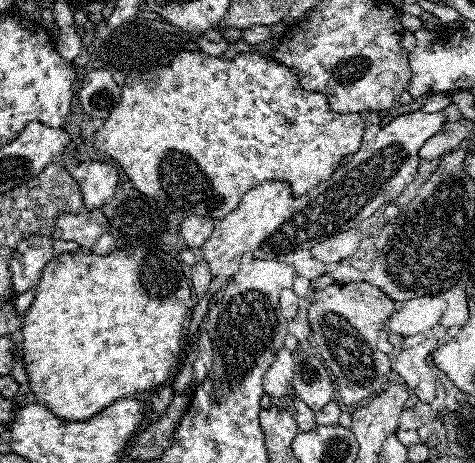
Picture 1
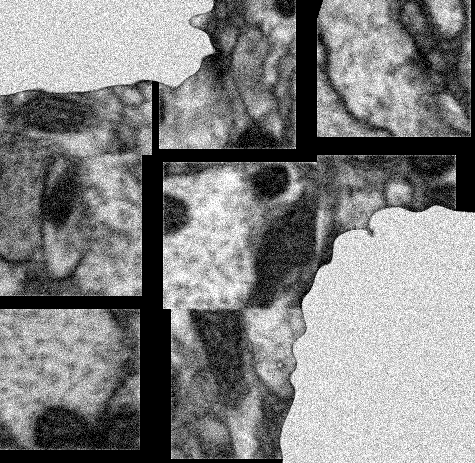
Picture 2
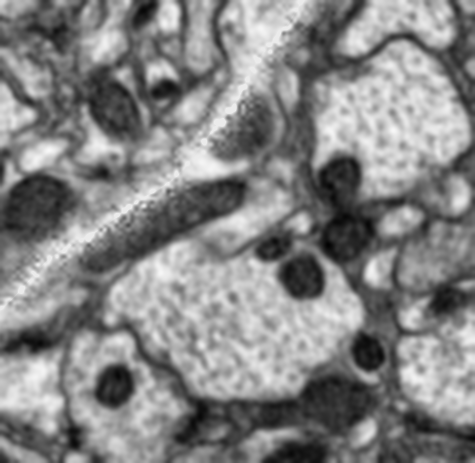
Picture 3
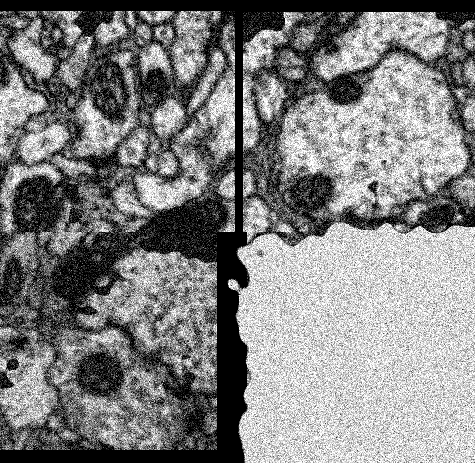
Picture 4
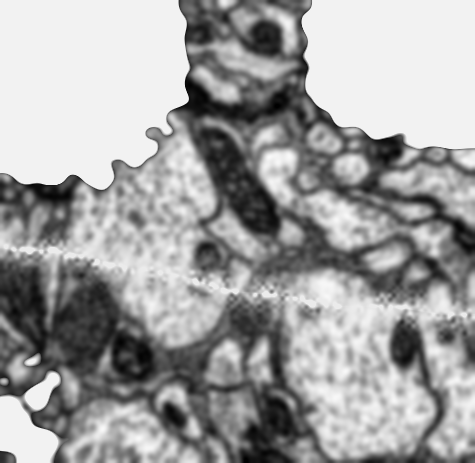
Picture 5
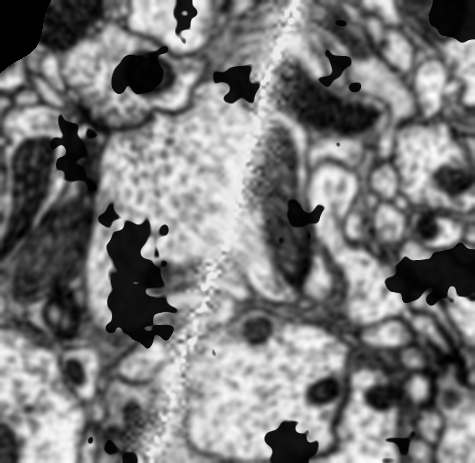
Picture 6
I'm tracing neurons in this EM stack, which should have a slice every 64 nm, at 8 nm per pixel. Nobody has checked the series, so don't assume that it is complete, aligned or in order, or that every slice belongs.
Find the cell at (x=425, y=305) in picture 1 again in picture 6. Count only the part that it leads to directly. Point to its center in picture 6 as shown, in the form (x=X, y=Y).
(x=430, y=78)

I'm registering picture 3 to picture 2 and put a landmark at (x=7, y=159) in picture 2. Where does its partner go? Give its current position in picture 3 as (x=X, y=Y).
(x=471, y=221)

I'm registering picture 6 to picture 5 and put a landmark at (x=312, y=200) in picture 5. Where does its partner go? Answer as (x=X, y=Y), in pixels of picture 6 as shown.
(x=349, y=251)

